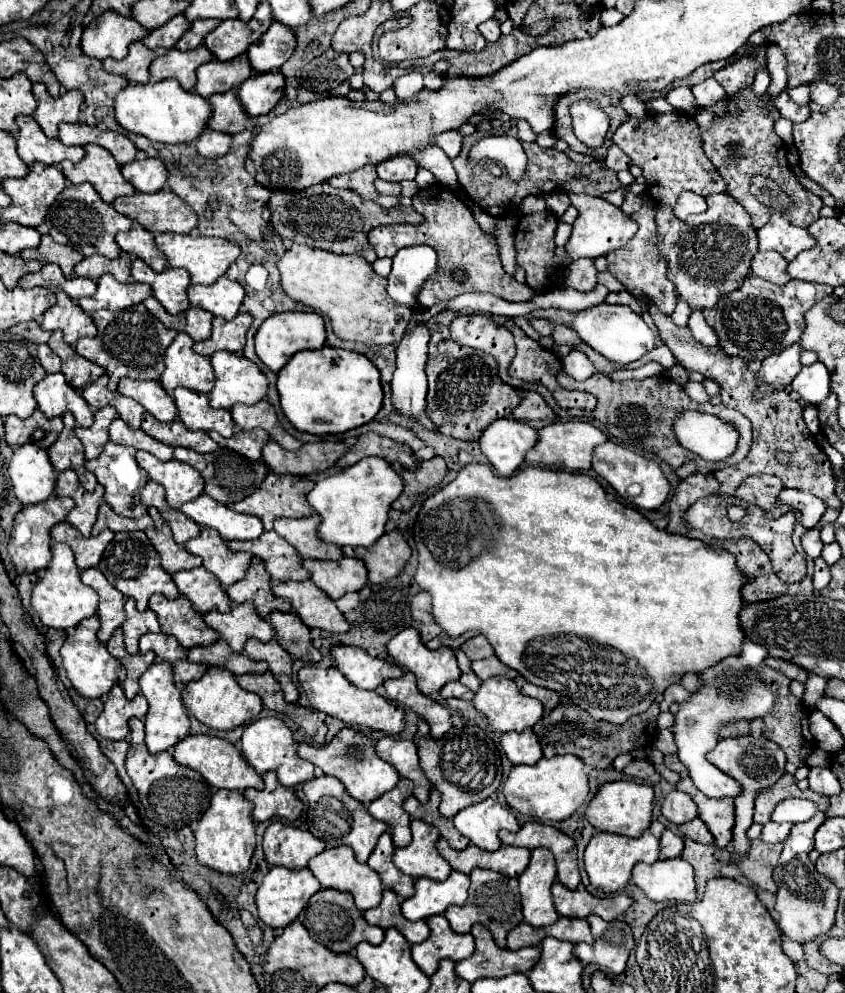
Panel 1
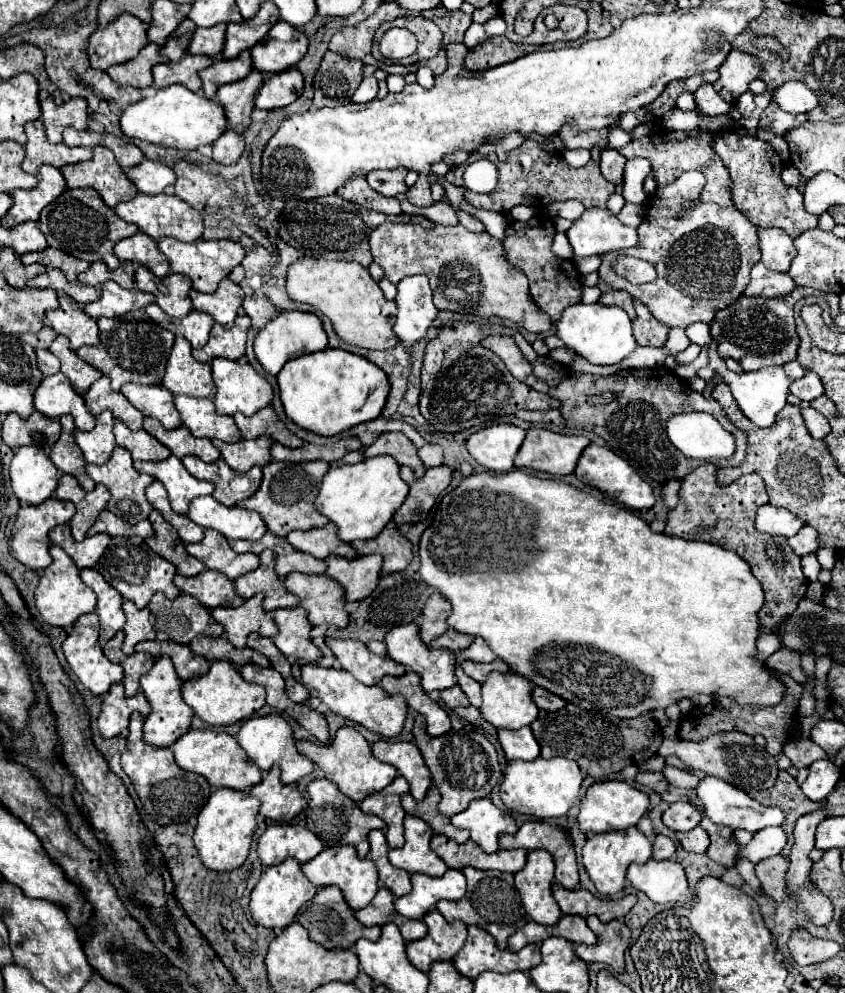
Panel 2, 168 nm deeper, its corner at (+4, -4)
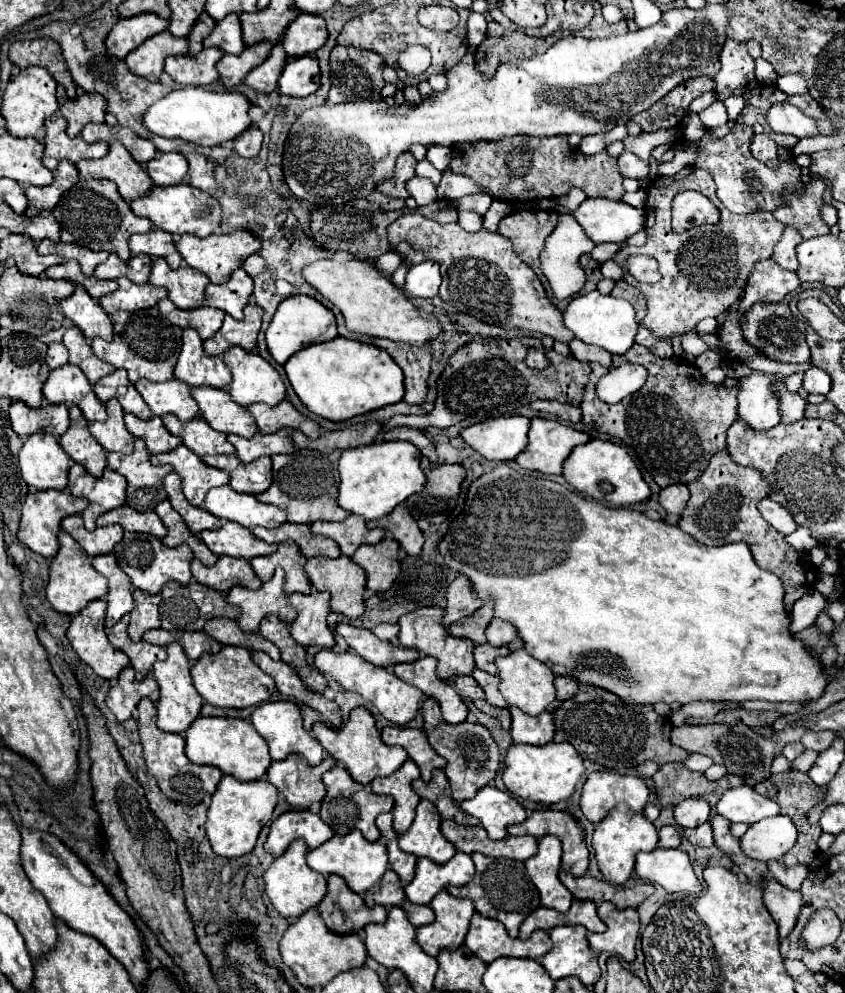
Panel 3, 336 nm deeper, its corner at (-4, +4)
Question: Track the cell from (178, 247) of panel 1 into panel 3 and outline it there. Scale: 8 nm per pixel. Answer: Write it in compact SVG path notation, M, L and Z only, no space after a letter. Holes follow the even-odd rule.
M236 230L232 234L210 234L208 238L196 238L192 234L184 234L184 236L180 236L176 248L178 248L178 252L182 254L182 258L186 260L186 264L190 268L200 270L202 274L206 274L210 278L210 282L222 284L232 276L232 272L236 268L242 266L242 262L248 256L256 254L262 248L262 242L256 234L252 234L248 230Z

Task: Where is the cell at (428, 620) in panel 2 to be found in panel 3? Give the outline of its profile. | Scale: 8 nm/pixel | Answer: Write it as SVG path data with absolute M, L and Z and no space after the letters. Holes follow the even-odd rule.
M458 576L446 592L446 616L444 616L444 626L450 626L458 622L464 616L470 616L478 608L482 608L486 602L478 600L478 596L472 592L472 584L466 576Z

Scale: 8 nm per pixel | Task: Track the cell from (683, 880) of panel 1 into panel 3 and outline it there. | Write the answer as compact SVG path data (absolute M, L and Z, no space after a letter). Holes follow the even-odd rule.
M654 848L652 852L638 854L636 874L650 884L660 884L668 892L700 894L702 890L692 870L692 862L688 854L680 848L676 850Z

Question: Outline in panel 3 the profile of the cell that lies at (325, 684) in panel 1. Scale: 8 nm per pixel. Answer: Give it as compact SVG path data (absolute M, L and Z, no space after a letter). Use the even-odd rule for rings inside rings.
M320 650L314 658L314 666L322 672L322 674L330 674L336 678L336 682L344 688L344 690L350 690L350 692L358 692L362 694L368 702L372 702L380 714L398 724L398 726L404 726L408 724L418 708L420 708L420 700L422 700L422 692L416 688L416 686L410 686L406 682L402 682L396 674L392 674L388 668L380 668L376 664L368 664L368 660L362 660L362 656L354 654L354 652L340 652L336 654L334 650Z

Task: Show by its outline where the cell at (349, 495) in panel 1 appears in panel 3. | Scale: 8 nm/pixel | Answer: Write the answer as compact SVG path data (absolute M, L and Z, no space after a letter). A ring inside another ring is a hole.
M380 442L344 450L340 456L340 496L338 504L360 514L366 520L390 514L408 496L420 492L426 484L426 474L420 470L420 450L412 442Z

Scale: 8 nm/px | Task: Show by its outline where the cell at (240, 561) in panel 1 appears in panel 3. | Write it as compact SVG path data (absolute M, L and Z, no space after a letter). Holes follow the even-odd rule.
M226 522L220 530L204 530L200 538L216 556L240 556L246 560L252 560L252 556L272 554L278 548L258 540L248 528L236 522Z

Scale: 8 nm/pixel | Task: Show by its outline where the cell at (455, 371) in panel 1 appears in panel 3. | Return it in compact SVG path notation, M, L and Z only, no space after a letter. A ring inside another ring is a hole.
M512 338L512 340L472 340L460 348L448 362L446 370L438 380L438 398L434 410L424 416L394 416L378 434L375 443L383 442L390 426L412 426L412 428L448 428L466 418L482 416L508 416L524 404L534 400L558 400L572 406L580 406L584 398L584 386L588 384L590 366L588 362L576 360L572 354L562 356L553 349L546 349L536 338ZM528 348L542 350L550 360L546 370L526 366Z

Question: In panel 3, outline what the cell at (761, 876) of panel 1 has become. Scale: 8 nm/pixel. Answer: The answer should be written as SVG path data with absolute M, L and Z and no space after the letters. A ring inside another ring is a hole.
M772 860L772 862L768 862L768 870L770 870L772 878L778 880L782 886L788 886L790 890L800 890L800 886L802 886L802 882L806 880L810 868L806 868L806 866L786 868L786 866L778 864L776 860Z

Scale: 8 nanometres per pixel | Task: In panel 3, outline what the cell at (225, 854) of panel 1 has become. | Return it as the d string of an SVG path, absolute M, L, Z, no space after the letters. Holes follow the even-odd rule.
M228 774L222 776L218 790L212 796L212 804L208 808L208 820L206 820L206 834L212 844L212 850L218 856L226 856L226 858L236 858L252 852L260 830L272 818L276 802L278 802L278 790L266 780L240 782Z

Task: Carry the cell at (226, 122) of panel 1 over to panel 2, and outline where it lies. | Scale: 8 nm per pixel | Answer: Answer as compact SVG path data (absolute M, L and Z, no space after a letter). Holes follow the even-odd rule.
M250 72L244 80L232 82L232 84L224 84L218 88L214 100L220 102L220 106L224 108L228 126L250 126L250 114L254 110L254 94L262 84L262 74L260 72Z

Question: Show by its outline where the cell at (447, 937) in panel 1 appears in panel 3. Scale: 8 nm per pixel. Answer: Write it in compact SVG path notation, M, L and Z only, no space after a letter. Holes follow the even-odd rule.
M444 890L444 892L438 892L436 898L432 898L430 908L434 910L436 918L434 918L432 924L416 928L416 940L418 940L418 944L430 956L438 956L440 950L448 950L448 948L450 950L458 950L464 944L464 938L466 938L466 932L468 932L468 924L470 924L470 918L474 914L472 900L468 900L468 898L456 898L456 896L452 898Z

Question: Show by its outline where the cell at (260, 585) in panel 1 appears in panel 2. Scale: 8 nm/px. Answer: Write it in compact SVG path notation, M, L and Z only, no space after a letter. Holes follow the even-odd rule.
M264 550L260 554L260 566L238 580L234 580L238 596L244 600L252 598L254 594L264 594L264 610L276 610L276 608L292 608L298 606L298 598L294 594L288 594L284 590L282 580L274 574L274 552Z

